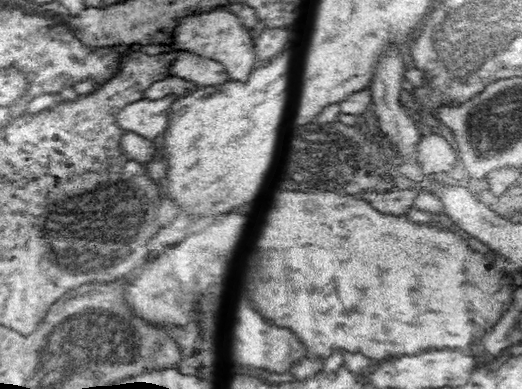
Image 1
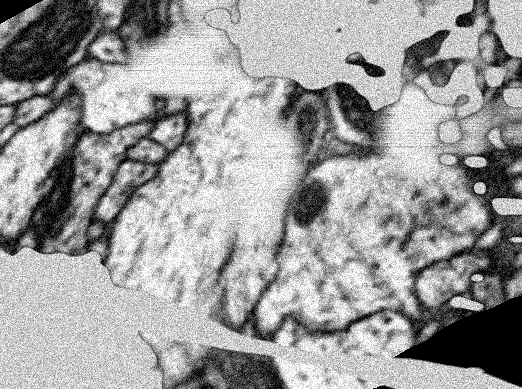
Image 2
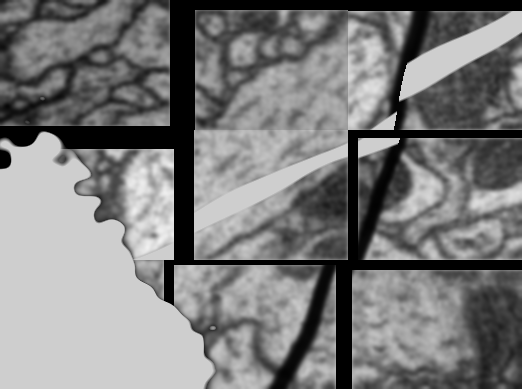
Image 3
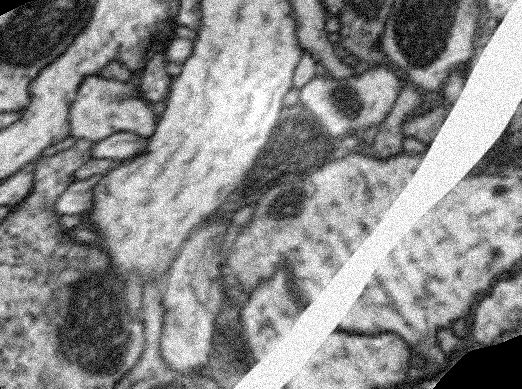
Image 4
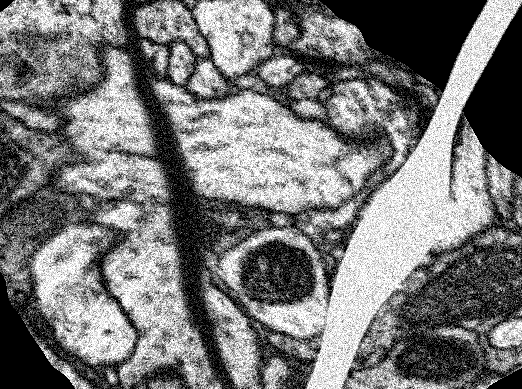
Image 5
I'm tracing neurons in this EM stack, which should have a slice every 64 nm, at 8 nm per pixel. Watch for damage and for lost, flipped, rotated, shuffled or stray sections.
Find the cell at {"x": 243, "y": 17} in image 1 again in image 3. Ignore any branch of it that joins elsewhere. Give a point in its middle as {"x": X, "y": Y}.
{"x": 214, "y": 23}

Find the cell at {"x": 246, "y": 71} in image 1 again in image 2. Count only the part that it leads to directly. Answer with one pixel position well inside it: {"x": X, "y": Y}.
{"x": 114, "y": 95}

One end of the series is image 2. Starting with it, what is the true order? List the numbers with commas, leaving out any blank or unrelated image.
2, 5, 3, 4, 1

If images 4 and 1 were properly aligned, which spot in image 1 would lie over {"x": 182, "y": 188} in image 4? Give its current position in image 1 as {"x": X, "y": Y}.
{"x": 246, "y": 154}

